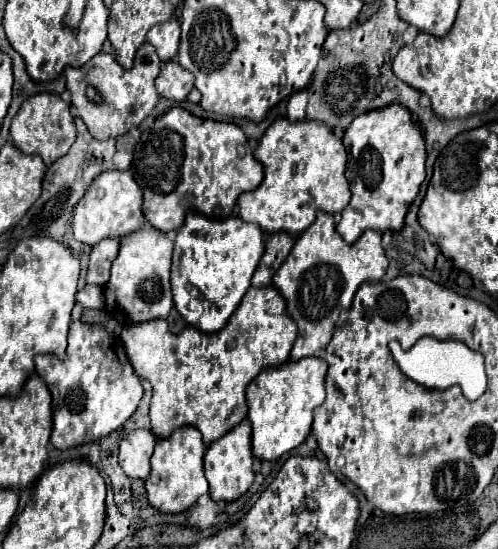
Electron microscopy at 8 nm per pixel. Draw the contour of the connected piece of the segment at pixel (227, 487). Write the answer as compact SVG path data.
M243 420L239 426L229 430L225 436L215 440L205 452L205 476L209 482L209 496L215 502L237 500L253 484L253 452L251 452L251 426Z

